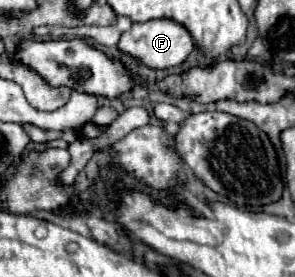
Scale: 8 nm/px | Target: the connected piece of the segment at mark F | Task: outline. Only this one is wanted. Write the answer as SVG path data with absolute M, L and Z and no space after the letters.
M152 19L152 21L144 21L144 23L134 23L130 31L122 33L118 47L126 55L140 59L144 65L148 65L152 69L168 69L168 67L180 65L192 53L194 39L184 25L180 25L172 19Z

